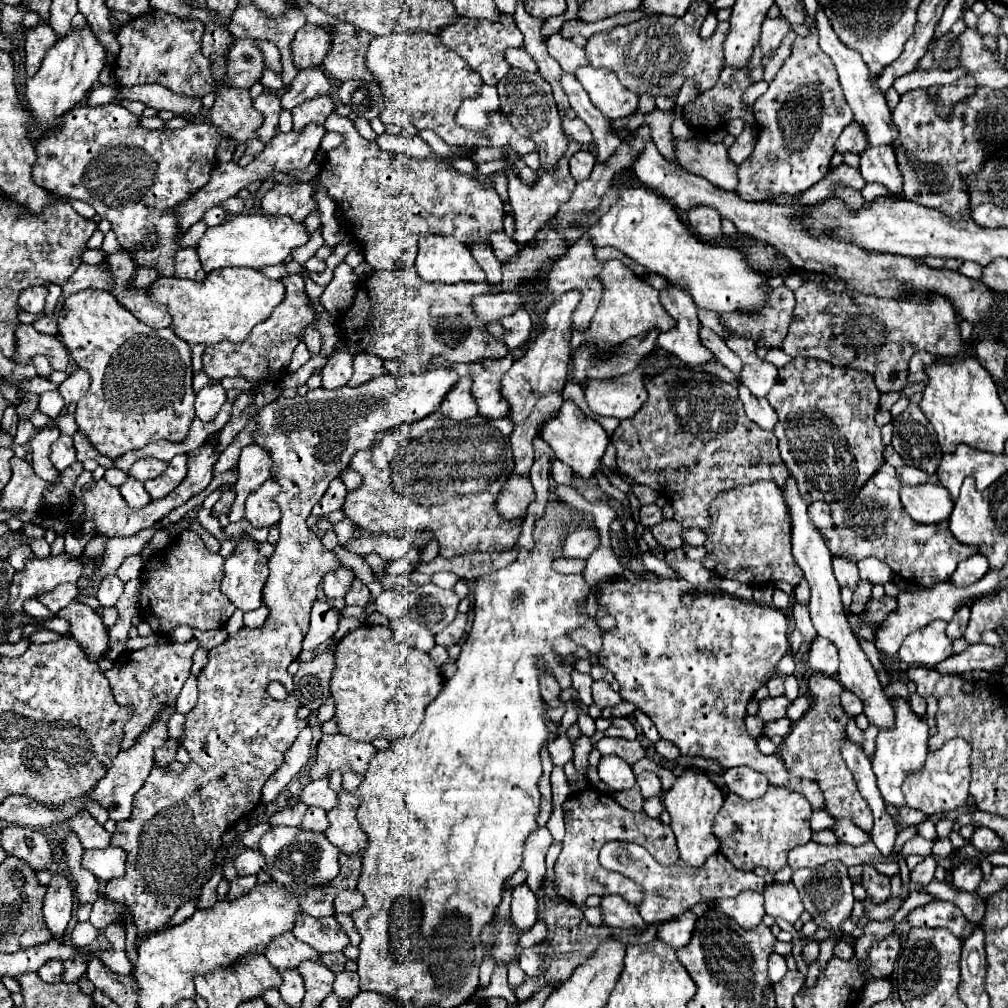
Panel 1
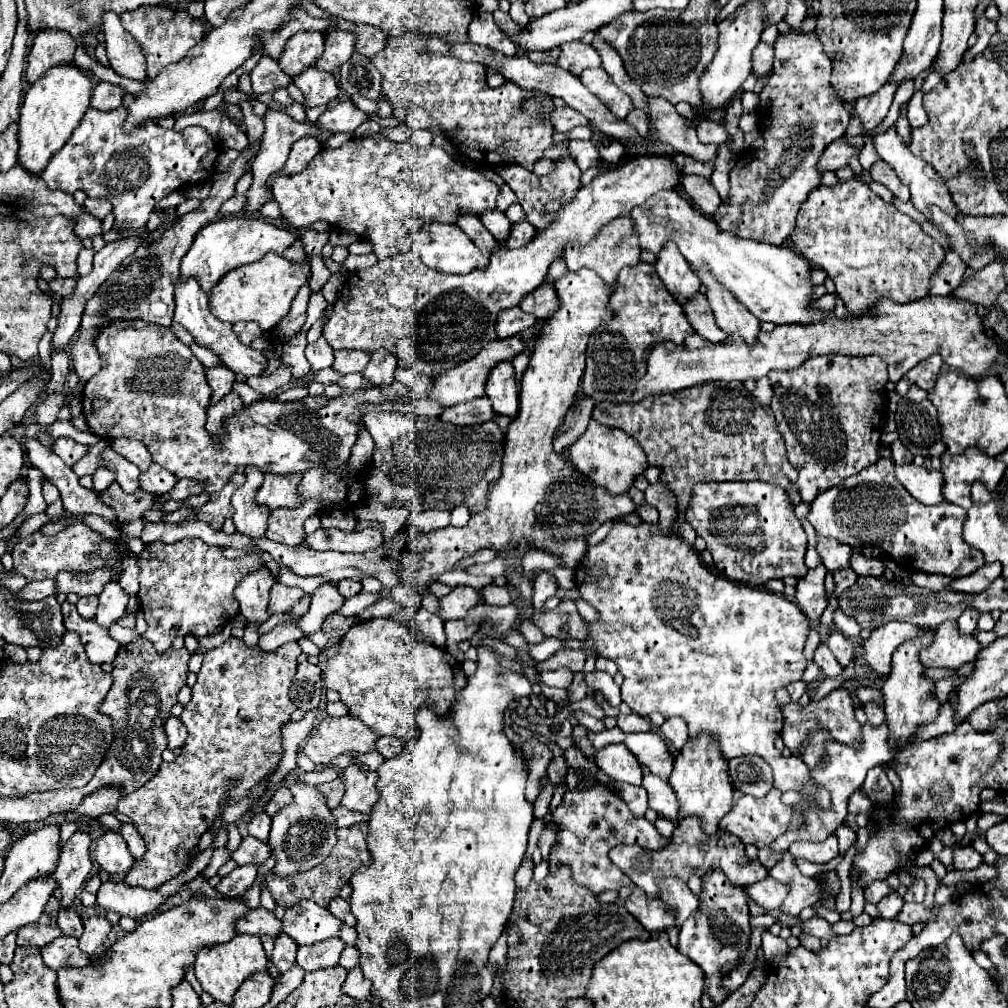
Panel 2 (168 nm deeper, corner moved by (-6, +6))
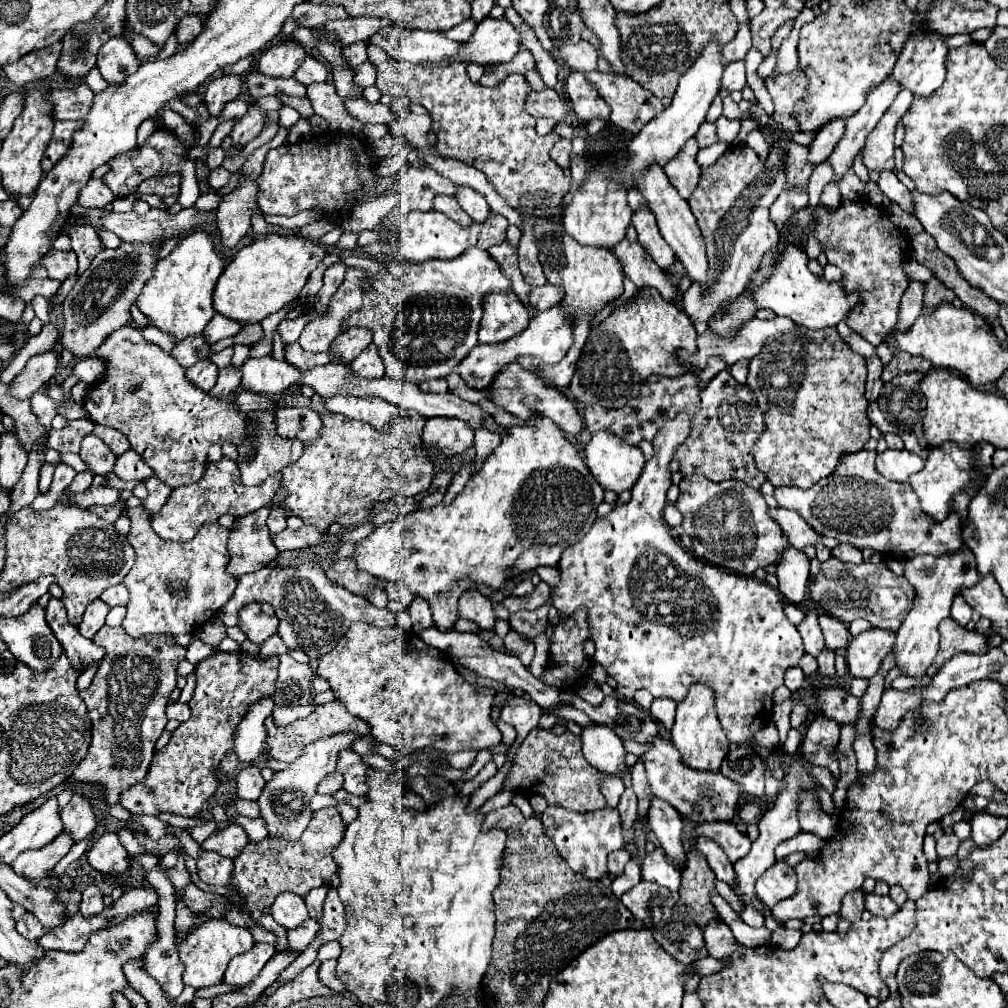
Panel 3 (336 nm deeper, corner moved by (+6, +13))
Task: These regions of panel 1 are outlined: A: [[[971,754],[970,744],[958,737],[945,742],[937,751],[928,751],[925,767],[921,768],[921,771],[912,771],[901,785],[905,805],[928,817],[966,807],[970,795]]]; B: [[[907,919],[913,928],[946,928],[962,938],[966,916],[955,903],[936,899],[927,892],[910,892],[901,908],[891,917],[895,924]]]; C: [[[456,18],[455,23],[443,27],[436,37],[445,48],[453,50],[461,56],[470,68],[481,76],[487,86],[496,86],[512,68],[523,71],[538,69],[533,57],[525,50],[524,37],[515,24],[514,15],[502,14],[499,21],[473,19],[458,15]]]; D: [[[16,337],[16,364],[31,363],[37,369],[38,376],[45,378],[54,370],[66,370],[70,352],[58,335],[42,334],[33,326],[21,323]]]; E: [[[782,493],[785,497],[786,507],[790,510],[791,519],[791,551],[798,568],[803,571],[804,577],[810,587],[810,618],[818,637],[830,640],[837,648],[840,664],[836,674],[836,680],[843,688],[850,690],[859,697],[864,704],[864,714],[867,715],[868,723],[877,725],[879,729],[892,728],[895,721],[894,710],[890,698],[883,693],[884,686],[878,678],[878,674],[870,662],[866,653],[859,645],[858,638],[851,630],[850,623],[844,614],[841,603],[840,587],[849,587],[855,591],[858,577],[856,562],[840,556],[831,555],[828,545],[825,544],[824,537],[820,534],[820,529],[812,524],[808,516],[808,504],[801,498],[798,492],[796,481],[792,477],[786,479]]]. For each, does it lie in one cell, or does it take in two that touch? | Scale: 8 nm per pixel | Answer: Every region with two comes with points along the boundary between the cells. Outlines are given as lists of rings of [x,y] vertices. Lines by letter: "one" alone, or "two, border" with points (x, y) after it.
A: one
B: two, border (935, 899), (915, 907), (906, 917)
C: two, border (523, 47), (512, 47), (504, 54), (504, 58), (512, 67)
D: two, border (30, 362), (29, 360), (34, 355), (42, 354), (53, 370)
E: two, border (832, 555), (832, 573), (840, 586)

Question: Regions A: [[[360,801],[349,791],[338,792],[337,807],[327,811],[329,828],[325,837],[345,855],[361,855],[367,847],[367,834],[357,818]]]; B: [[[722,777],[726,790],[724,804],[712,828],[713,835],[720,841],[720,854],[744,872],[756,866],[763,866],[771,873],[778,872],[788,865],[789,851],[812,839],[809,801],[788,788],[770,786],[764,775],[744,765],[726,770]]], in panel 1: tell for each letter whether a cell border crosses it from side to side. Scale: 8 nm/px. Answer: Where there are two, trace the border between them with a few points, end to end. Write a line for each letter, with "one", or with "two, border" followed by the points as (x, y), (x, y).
A: one
B: two, border (770, 786), (759, 797), (753, 799), (746, 799), (734, 793), (726, 792)

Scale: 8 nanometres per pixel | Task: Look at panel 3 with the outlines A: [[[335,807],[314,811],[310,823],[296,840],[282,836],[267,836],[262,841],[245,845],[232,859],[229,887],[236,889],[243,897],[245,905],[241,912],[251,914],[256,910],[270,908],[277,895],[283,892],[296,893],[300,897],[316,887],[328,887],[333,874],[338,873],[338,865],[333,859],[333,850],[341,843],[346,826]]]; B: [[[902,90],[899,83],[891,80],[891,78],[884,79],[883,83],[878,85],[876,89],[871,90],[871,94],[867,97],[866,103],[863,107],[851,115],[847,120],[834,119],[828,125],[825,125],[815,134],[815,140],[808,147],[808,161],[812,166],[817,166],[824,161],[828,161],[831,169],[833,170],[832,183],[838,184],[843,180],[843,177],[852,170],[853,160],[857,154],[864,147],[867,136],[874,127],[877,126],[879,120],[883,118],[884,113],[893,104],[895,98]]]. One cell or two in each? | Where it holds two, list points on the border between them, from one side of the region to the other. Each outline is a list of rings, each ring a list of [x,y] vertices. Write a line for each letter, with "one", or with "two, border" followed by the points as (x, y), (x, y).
A: one
B: two, border (844, 120), (842, 135), (827, 160)

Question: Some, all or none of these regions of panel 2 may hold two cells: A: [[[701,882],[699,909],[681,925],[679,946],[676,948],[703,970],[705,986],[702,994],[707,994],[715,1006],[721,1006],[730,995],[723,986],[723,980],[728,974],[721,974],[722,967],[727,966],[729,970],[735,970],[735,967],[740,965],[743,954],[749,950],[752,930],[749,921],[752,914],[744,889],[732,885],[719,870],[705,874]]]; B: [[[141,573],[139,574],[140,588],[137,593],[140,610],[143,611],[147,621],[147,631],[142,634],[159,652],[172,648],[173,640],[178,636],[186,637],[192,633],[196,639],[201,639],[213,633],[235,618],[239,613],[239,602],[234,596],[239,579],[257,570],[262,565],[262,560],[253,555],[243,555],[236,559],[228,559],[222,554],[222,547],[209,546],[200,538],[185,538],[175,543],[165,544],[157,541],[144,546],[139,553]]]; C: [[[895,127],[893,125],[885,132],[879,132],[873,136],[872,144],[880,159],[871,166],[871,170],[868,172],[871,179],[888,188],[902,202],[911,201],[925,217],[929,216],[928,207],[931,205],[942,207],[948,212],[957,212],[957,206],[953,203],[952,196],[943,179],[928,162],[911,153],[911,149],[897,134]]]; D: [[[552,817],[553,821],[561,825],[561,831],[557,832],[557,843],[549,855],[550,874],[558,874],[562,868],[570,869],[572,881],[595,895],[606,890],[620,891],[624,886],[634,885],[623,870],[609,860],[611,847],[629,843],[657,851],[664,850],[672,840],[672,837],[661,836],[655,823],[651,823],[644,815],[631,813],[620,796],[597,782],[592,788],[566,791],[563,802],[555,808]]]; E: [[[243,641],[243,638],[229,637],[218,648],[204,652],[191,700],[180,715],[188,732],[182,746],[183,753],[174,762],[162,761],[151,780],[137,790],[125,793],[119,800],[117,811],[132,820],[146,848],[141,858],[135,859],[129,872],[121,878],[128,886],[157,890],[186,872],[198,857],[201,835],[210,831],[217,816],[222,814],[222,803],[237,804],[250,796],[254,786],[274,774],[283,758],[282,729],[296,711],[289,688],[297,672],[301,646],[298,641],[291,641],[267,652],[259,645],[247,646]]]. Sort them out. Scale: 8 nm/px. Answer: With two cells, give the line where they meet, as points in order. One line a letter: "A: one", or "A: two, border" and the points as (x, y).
A: one
B: one
C: two, border (880, 159), (894, 171), (908, 188), (910, 200)
D: one
E: one

